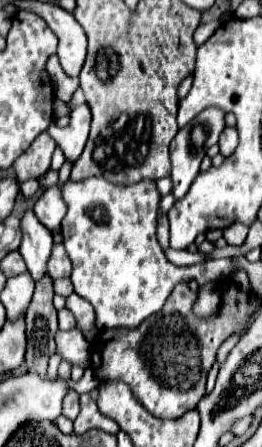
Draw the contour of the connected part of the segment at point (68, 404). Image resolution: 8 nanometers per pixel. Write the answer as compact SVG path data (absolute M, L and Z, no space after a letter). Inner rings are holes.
M67 390L67 396L63 398L63 414L69 416L71 420L77 418L79 414L79 396L75 390Z

